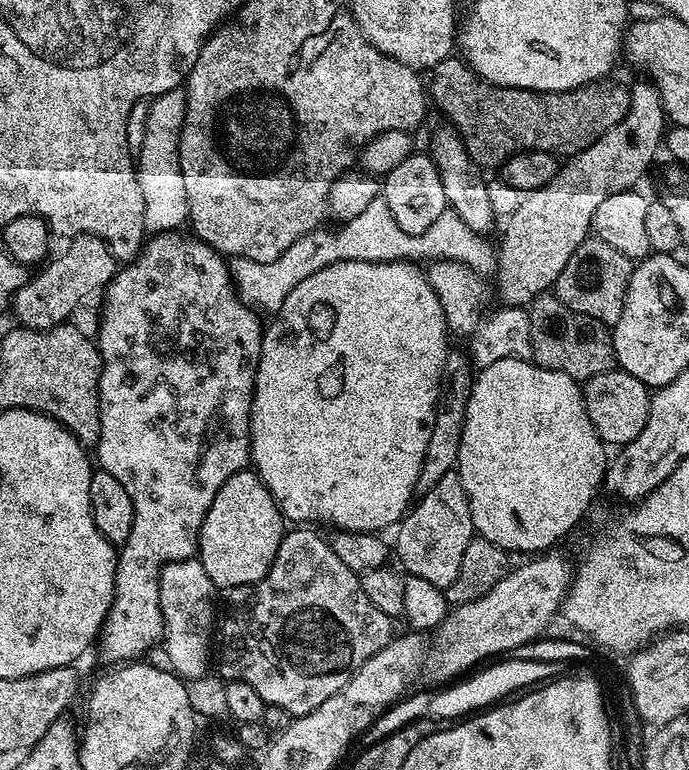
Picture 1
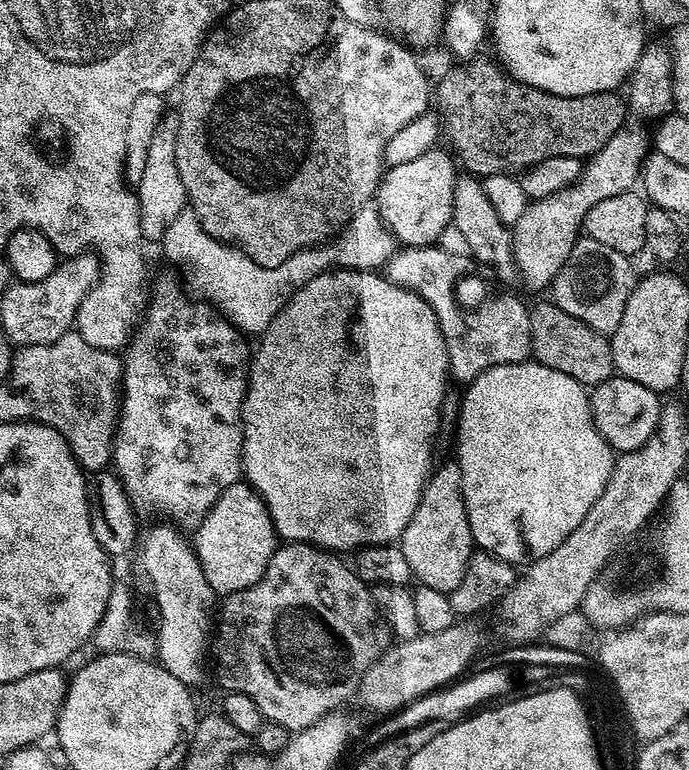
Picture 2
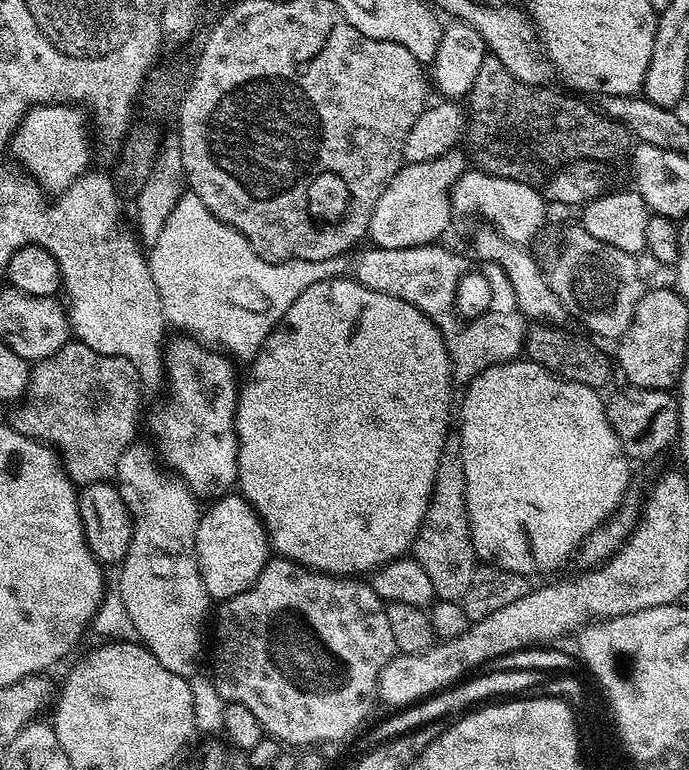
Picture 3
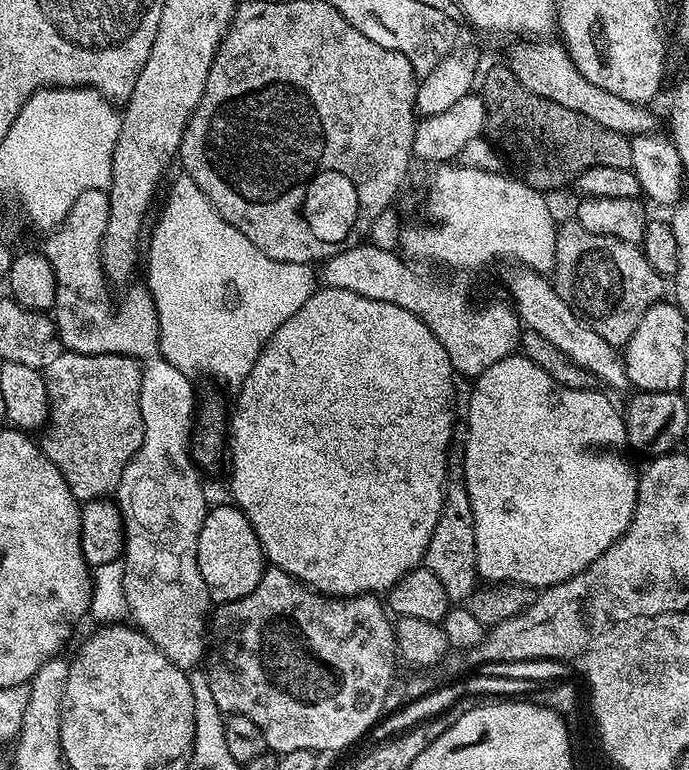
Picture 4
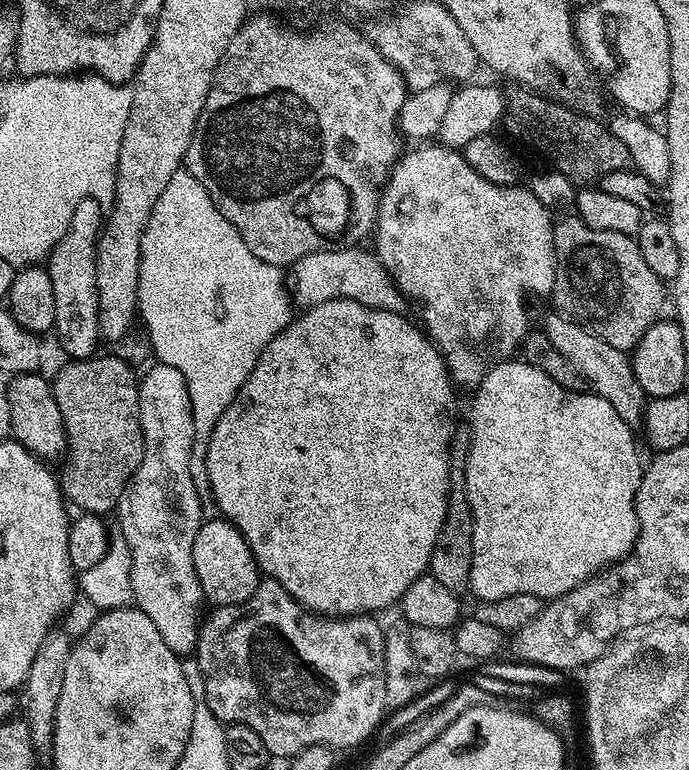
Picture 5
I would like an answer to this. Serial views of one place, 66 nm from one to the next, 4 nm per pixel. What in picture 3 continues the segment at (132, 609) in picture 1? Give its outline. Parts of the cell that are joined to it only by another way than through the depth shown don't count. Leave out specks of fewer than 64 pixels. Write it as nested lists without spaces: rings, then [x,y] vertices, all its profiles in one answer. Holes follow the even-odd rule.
[[[176,338],[180,340],[169,339],[166,347],[163,349],[162,357],[164,360],[164,370],[166,373],[166,385],[168,384],[168,401],[165,402],[164,408],[156,408],[153,410],[153,416],[148,420],[148,428],[152,431],[154,437],[157,438],[155,445],[158,447],[159,455],[162,457],[163,463],[175,475],[187,484],[191,492],[195,492],[197,497],[212,496],[208,498],[219,498],[229,491],[228,488],[237,483],[236,475],[238,474],[238,454],[236,453],[236,397],[238,395],[238,376],[236,380],[237,365],[225,353],[209,348],[192,338]]]

